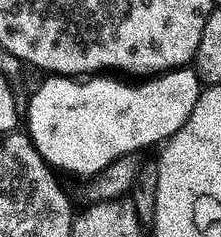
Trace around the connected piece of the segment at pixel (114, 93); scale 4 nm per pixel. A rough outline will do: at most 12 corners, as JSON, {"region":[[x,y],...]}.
{"region":[[193,69],[49,77],[27,134],[81,179],[172,139]]}

